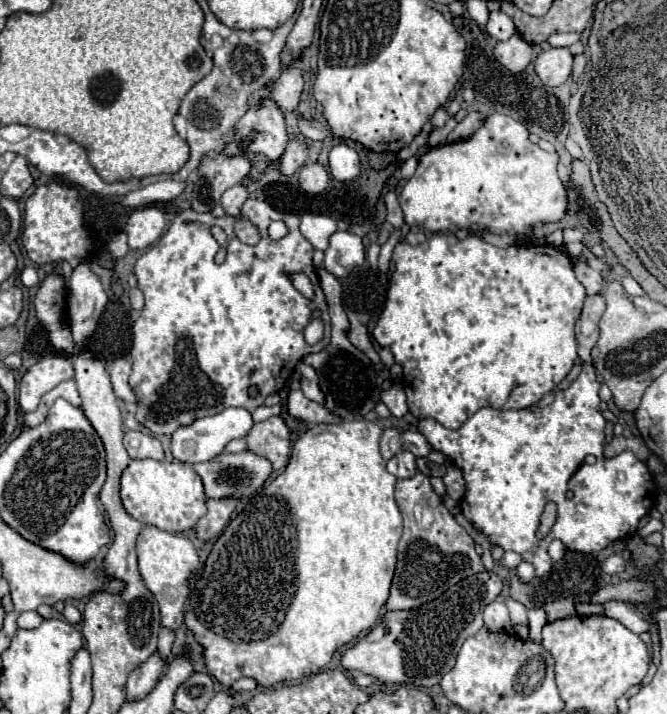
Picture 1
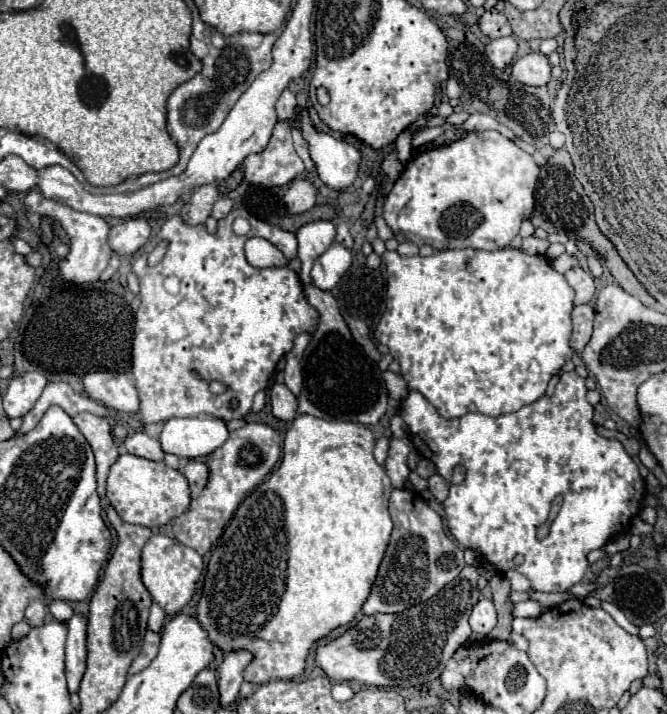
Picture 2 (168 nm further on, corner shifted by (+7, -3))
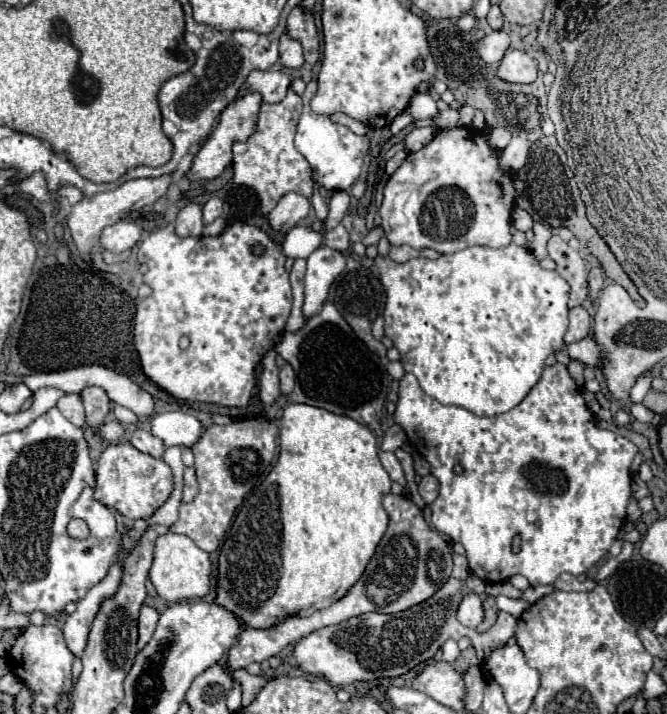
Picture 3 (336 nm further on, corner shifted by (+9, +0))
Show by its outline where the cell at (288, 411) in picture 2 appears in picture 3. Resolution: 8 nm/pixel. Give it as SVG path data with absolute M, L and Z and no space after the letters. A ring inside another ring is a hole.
M270 349L266 357L262 357L262 375L260 375L260 399L270 405L278 395L280 381L278 381L278 363L276 363L276 351Z

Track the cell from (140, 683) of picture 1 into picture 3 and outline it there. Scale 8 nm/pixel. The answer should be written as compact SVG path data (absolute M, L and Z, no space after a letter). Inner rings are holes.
M146 603L142 605L140 617L138 617L138 633L140 633L140 637L138 637L138 649L142 649L150 641L154 629L156 629L156 623L158 623L158 615L160 613L154 607L150 607Z

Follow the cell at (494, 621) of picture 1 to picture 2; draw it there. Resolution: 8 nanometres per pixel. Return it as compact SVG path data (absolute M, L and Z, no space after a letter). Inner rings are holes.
M482 598L472 614L470 614L470 626L476 634L482 634L482 636L488 636L488 632L492 632L492 628L496 626L496 608L492 604L492 600L488 598Z

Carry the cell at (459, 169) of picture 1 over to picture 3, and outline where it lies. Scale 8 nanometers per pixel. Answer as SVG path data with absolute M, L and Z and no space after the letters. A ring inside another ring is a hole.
M454 127L454 129L440 129L426 147L422 147L416 153L408 153L404 163L398 167L398 171L388 179L388 183L384 187L384 201L380 205L380 217L382 217L384 235L386 235L390 245L410 245L410 247L414 247L418 251L428 247L428 249L436 249L438 253L456 253L456 251L472 247L472 245L486 245L486 247L506 247L506 245L510 245L512 243L512 233L510 233L512 209L514 209L514 183L512 183L512 177L504 175L500 171L498 153L488 147L486 135L482 131L476 131L476 129Z

